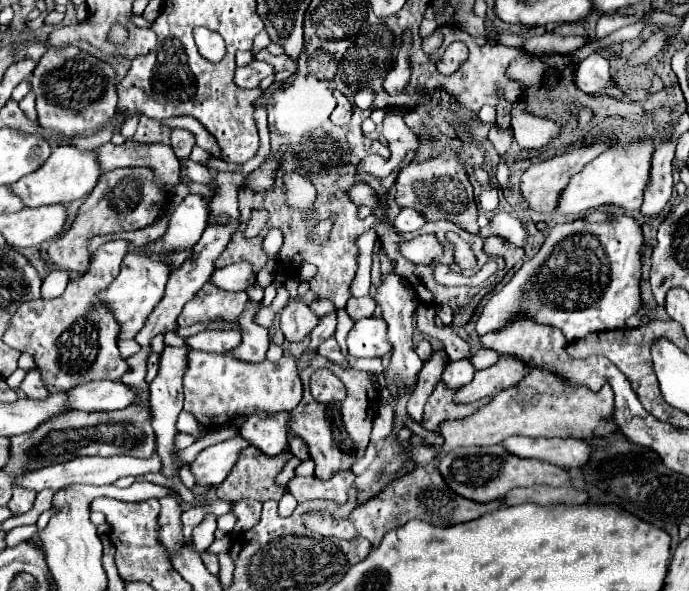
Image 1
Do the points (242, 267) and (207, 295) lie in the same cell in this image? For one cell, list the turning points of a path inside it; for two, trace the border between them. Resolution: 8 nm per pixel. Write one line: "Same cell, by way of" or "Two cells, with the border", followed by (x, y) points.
Two cells, with the border (208, 283), (211, 283), (211, 285), (216, 286), (216, 288), (221, 288), (222, 290), (229, 290), (232, 292), (246, 291)

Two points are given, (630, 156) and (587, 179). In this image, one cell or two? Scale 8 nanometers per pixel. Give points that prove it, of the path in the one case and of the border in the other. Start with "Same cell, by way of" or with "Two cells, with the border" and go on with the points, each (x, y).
Same cell, by way of (609, 171)

